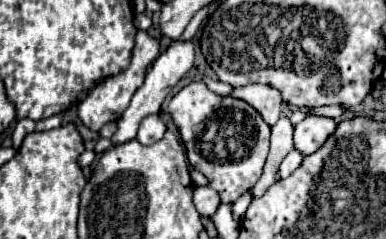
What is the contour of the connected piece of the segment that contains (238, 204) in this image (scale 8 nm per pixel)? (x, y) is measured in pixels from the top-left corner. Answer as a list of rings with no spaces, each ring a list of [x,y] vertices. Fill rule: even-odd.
[[[247,190],[247,194],[243,194],[243,196],[239,196],[239,198],[235,200],[235,204],[233,204],[233,218],[235,218],[237,222],[245,216],[245,210],[247,210],[251,198],[253,198],[253,190]]]

